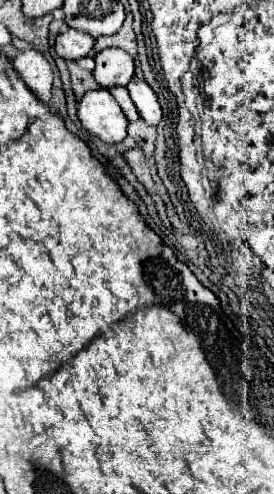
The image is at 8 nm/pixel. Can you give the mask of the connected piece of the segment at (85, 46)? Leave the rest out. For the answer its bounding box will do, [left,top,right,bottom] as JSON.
[55,28,95,60]

